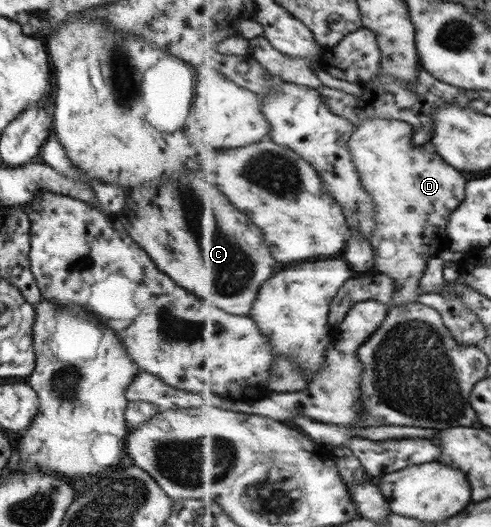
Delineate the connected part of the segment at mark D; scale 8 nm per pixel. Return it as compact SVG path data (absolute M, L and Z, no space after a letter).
M375 117L367 119L354 131L349 146L355 166L359 168L363 188L371 193L378 210L379 227L375 229L375 235L370 241L376 253L373 269L391 276L391 279L398 283L399 291L395 291L393 299L397 306L413 304L417 302L422 292L420 283L430 259L447 246L447 229L450 226L451 214L466 199L467 179L463 177L461 171L457 171L457 168L445 163L432 142L424 146L416 145L413 125L400 119Z

